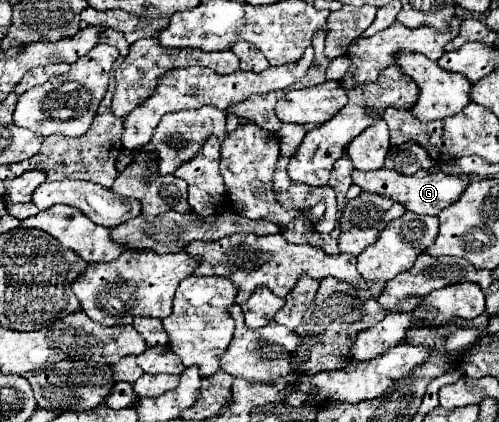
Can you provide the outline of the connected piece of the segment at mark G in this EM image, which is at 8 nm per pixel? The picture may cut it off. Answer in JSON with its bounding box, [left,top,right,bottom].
[351,169,469,215]

